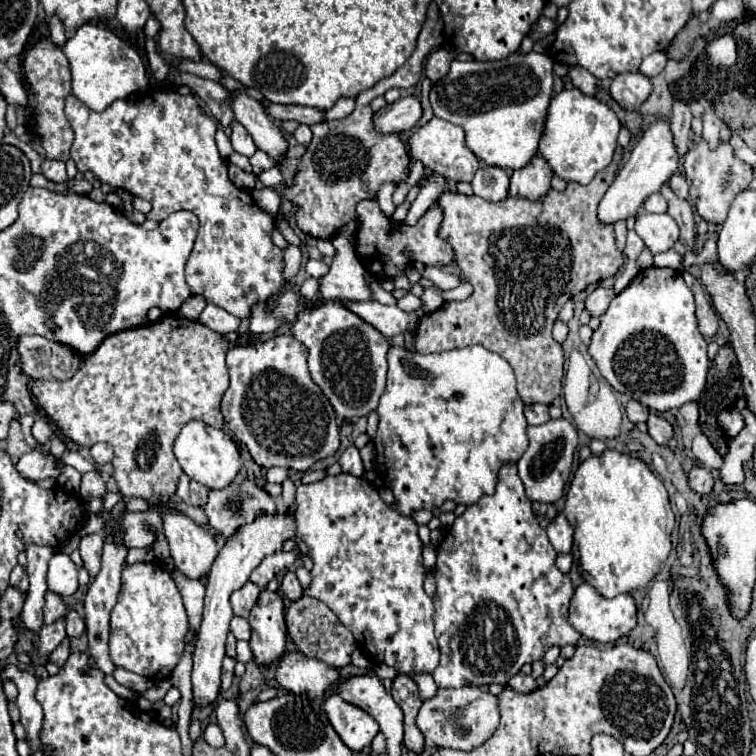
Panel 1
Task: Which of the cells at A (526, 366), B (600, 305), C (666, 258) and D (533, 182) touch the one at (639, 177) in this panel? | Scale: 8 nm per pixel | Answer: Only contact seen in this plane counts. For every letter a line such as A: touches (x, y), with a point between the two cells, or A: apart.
A: touches (602, 198)
B: apart
C: apart
D: apart

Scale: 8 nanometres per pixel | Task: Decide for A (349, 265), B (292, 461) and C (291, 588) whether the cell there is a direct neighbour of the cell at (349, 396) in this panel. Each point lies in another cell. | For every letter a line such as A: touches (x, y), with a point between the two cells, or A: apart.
A: touches (335, 299)
B: touches (310, 374)
C: apart

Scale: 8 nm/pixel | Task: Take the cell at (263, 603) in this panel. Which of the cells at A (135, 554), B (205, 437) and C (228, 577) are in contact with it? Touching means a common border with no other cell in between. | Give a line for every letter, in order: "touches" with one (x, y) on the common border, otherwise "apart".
A: apart
B: apart
C: apart

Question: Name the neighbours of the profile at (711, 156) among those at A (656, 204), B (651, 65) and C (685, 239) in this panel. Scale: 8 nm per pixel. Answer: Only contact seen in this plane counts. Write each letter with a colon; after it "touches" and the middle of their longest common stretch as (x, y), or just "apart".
A: apart
B: apart
C: touches (693, 207)

